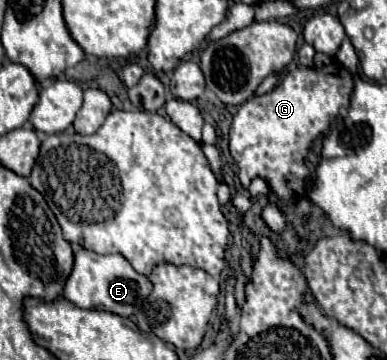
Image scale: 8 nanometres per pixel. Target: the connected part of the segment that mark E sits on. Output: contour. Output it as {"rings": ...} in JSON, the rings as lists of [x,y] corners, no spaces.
{"rings":[[[80,249],[74,255],[74,269],[66,281],[64,297],[80,309],[100,309],[122,317],[132,317],[152,291],[152,283],[146,275],[140,275],[122,255],[98,255],[88,249]]]}

